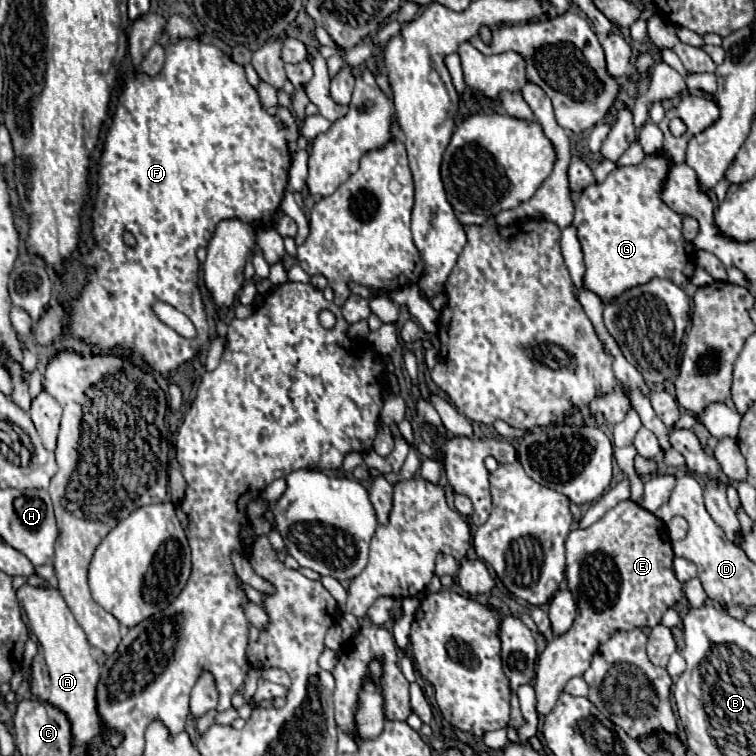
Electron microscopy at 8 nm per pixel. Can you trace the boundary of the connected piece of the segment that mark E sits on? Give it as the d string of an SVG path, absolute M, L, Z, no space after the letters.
M635 501L617 503L587 529L571 529L565 539L565 553L567 589L577 603L577 617L573 627L549 641L539 655L533 683L539 715L551 713L565 683L587 671L597 645L615 631L655 627L661 615L683 597L683 585L673 573L673 551L665 523Z

